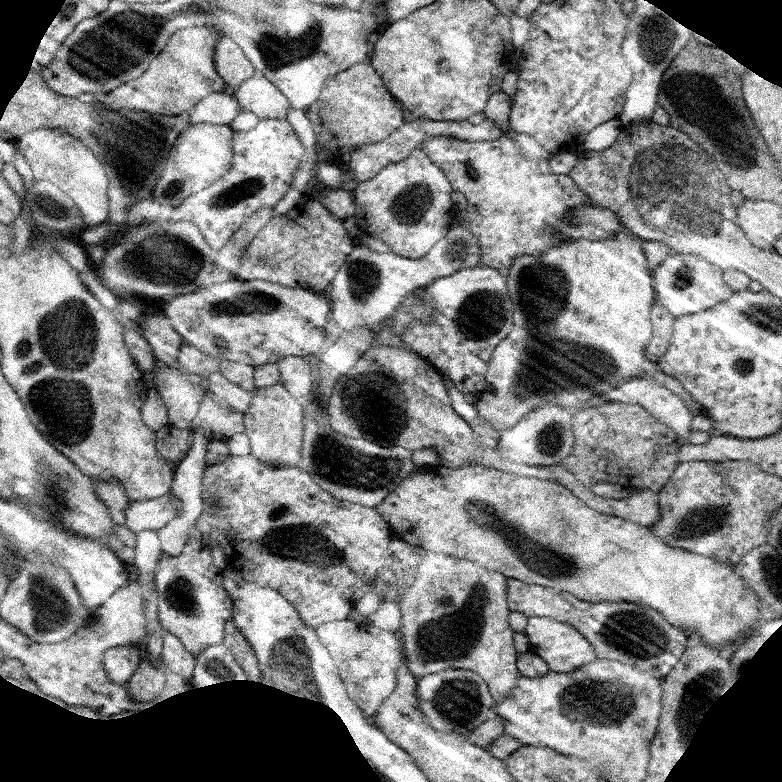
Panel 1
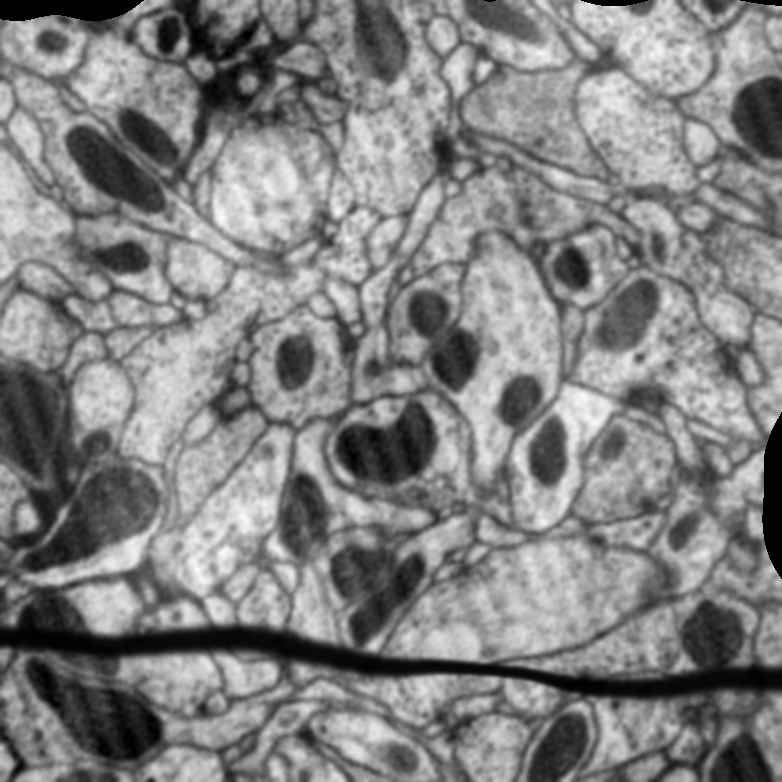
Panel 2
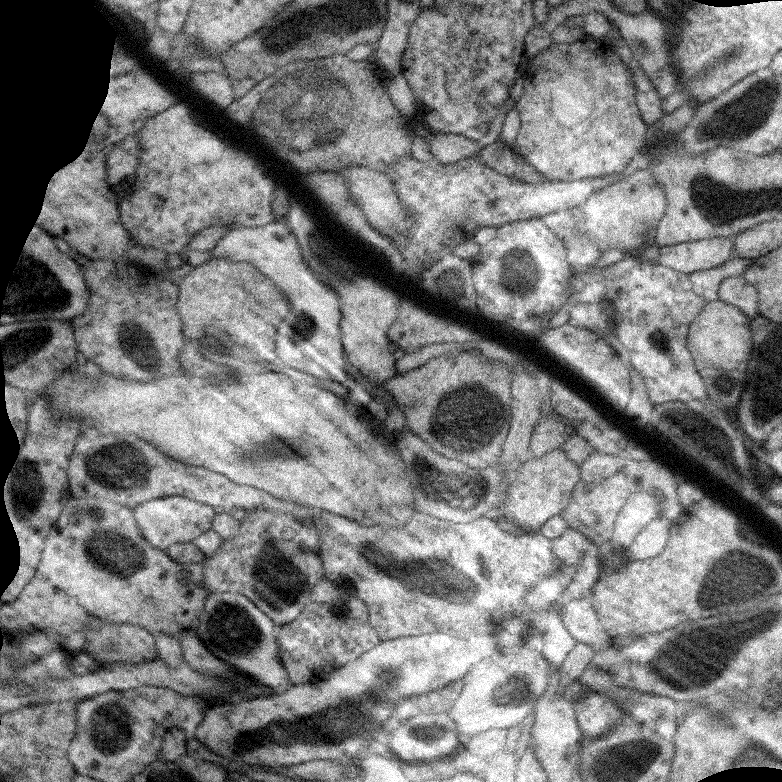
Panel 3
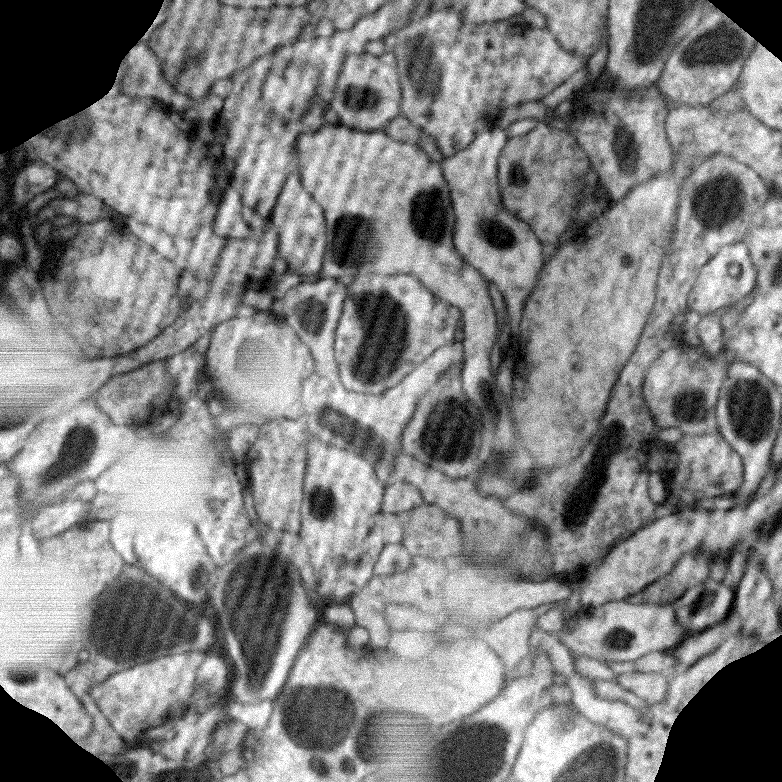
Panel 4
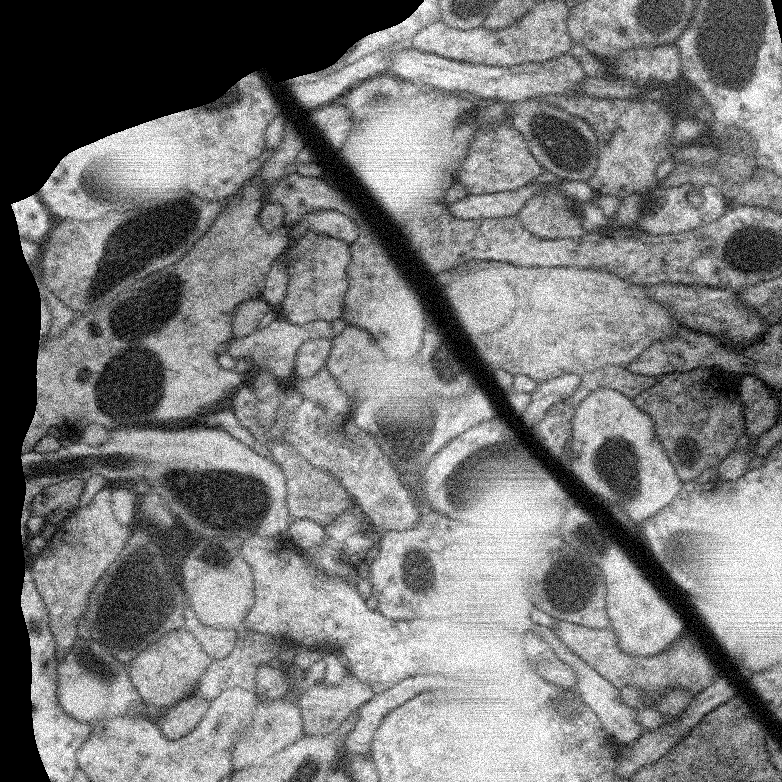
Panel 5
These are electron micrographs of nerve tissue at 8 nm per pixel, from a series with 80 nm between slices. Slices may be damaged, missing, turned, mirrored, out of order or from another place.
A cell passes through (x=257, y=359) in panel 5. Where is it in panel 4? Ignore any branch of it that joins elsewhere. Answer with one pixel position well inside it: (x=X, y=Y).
(x=419, y=586)

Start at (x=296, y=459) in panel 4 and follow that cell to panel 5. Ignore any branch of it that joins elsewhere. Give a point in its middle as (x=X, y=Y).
(x=320, y=494)

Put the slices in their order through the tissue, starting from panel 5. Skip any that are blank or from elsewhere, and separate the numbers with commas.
5, 2, 4, 3, 1

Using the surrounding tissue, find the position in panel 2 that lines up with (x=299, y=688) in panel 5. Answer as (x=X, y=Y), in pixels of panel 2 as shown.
(x=158, y=283)

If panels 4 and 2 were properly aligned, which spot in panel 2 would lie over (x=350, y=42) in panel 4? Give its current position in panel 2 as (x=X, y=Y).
(x=614, y=231)

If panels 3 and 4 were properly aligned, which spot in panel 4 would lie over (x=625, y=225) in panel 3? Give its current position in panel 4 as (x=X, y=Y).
(x=153, y=402)

